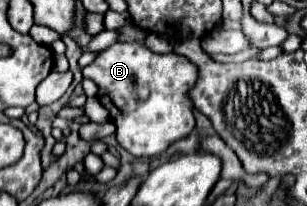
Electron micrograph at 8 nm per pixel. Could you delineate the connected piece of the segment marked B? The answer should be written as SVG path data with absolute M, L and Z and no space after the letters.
M143 41L121 43L101 51L87 67L85 77L99 85L97 99L109 109L111 121L117 125L117 141L135 157L155 157L195 127L189 91L197 81L197 69L183 55L153 53Z

